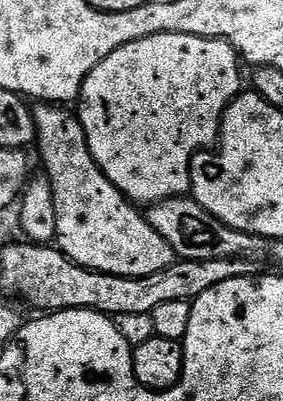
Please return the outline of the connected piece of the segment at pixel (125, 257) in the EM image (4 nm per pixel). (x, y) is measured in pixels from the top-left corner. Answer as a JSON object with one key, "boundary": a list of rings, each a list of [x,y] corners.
{"boundary":[[[42,102],[33,109],[36,145],[56,202],[58,251],[89,272],[144,278],[164,270],[176,259],[174,247],[104,175],[86,144],[81,120],[66,108]]]}

